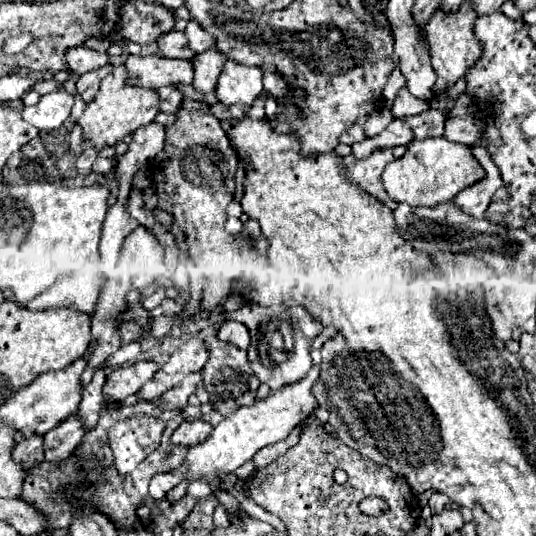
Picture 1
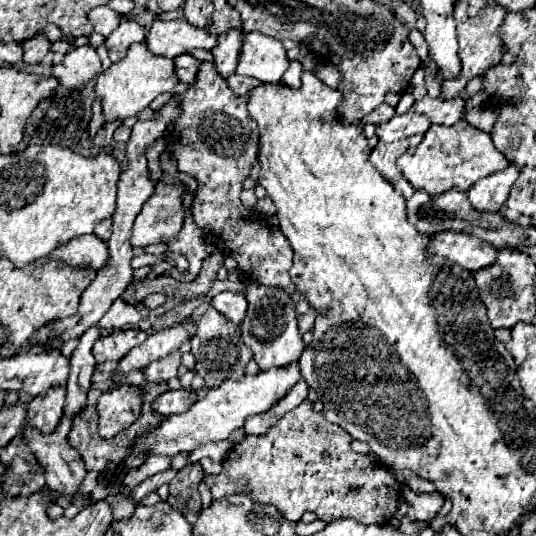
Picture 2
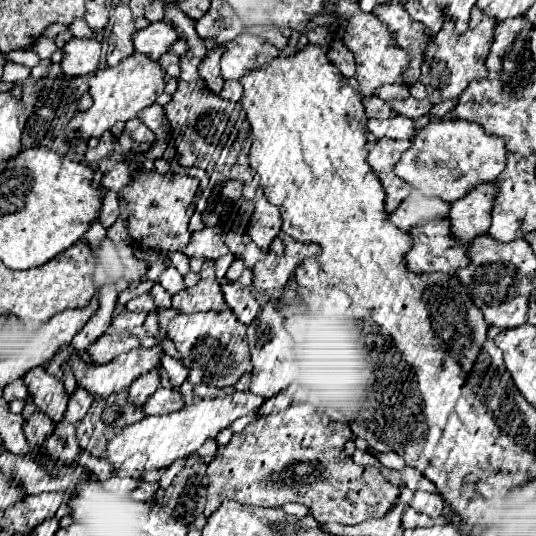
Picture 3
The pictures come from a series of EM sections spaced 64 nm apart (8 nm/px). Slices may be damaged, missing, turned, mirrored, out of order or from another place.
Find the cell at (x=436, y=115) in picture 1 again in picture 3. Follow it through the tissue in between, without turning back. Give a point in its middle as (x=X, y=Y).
(x=412, y=109)

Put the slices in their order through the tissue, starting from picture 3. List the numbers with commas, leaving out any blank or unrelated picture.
3, 2, 1

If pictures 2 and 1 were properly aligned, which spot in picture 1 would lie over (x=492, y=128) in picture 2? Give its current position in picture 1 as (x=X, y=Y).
(x=469, y=138)

